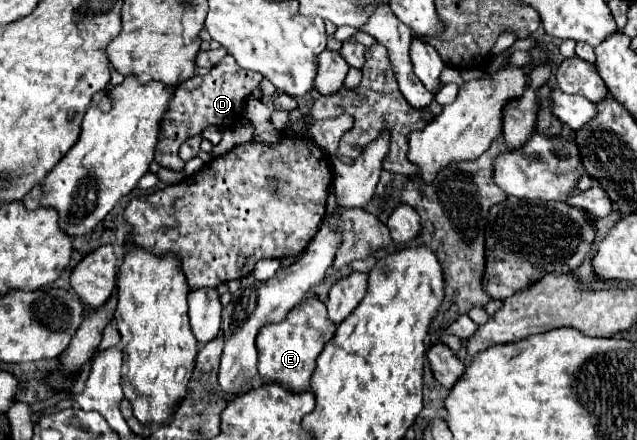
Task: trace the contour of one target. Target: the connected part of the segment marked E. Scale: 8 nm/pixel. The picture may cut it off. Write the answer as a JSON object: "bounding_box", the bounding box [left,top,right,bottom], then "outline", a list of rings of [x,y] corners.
{"bounding_box":[256,297,336,393],"outline":[[[306,297],[298,303],[282,323],[264,325],[256,337],[258,349],[258,373],[264,383],[278,383],[288,391],[302,393],[310,385],[310,377],[316,367],[316,357],[324,345],[334,337],[336,325],[328,319],[326,305],[318,297]]]}

